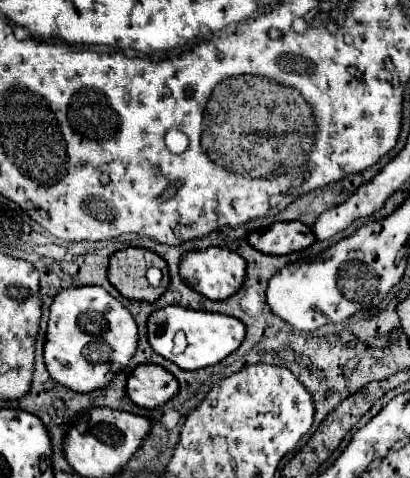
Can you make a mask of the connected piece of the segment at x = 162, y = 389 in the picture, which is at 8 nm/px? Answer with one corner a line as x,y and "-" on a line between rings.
142,364
128,376
128,396
142,408
158,408
180,390
176,378
156,364

